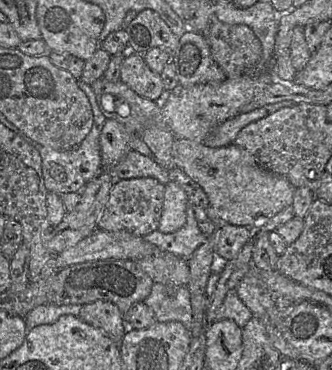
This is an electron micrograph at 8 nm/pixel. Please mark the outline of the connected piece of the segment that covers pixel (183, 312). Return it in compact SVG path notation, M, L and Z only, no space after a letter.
M155 283L144 303L153 310L157 322L179 321L191 330L193 315L187 286L174 291L164 284Z

